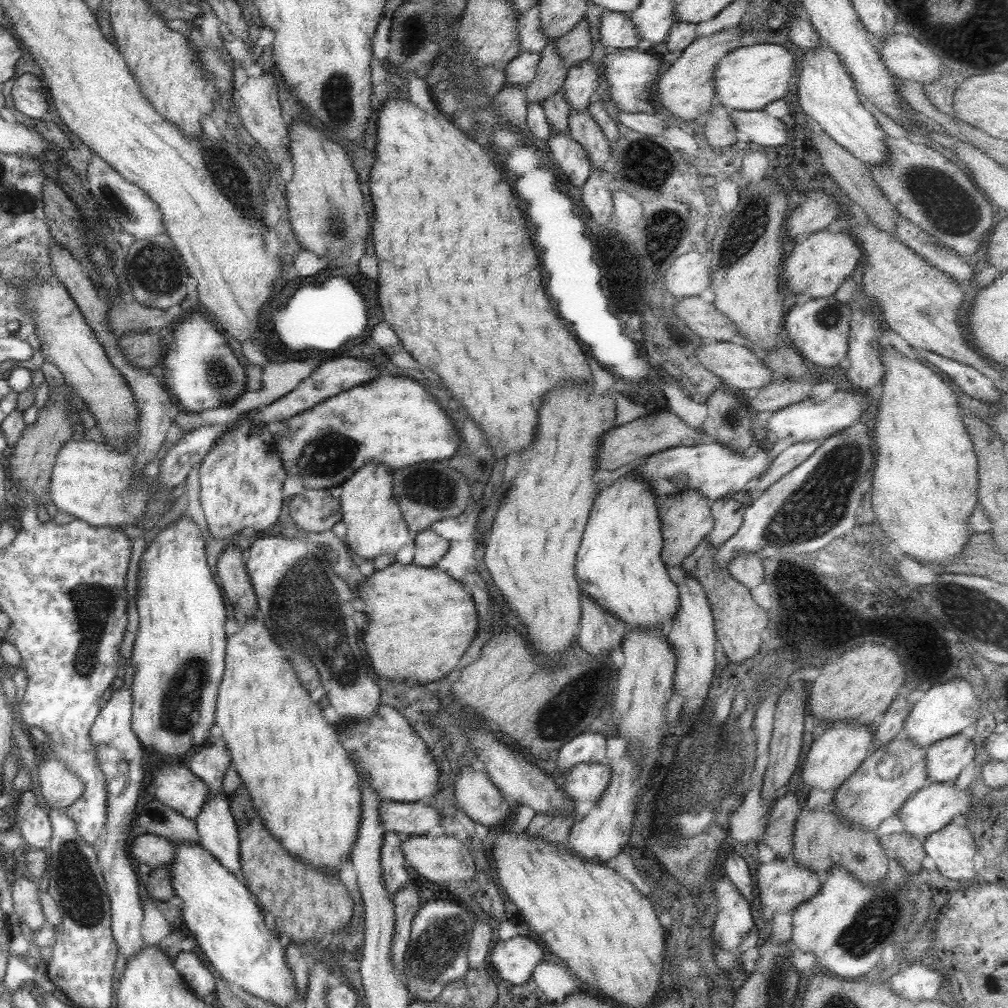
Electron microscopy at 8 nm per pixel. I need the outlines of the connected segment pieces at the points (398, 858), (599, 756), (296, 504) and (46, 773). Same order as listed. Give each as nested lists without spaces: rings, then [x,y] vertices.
[[[386,832],[380,848],[381,878],[384,881],[384,888],[391,897],[409,882],[407,864],[400,847],[401,841],[394,832]]]
[[[583,732],[561,746],[554,762],[562,774],[577,763],[604,763],[606,738],[600,732]]]
[[[308,490],[289,499],[289,516],[299,530],[320,532],[340,522],[340,505],[328,490]]]
[[[48,756],[37,767],[39,792],[47,809],[65,811],[81,796],[82,784],[57,758]]]

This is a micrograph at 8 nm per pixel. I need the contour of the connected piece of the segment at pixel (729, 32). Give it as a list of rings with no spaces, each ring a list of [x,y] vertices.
[[[738,24],[733,28],[725,28],[719,32],[714,32],[711,36],[699,36],[691,41],[679,54],[677,58],[665,72],[657,77],[655,81],[656,106],[661,106],[667,110],[671,116],[689,122],[695,120],[699,114],[710,109],[714,99],[712,76],[716,64],[729,51],[739,47],[737,44],[737,32],[741,32]]]

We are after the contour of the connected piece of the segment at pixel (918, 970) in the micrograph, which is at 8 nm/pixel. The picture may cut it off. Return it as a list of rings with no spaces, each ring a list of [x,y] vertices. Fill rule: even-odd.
[[[911,964],[903,970],[898,970],[890,977],[891,988],[897,996],[909,1002],[916,1000],[933,1000],[939,996],[941,976],[937,970],[929,970],[921,964]]]

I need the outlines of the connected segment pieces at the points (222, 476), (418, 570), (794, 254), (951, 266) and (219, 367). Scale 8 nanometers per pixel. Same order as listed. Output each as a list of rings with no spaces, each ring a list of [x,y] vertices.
[[[240,412],[214,442],[209,452],[206,452],[205,458],[202,458],[198,469],[198,499],[211,538],[215,540],[231,538],[244,528],[251,528],[260,536],[265,534],[279,518],[283,504],[282,482],[286,479],[286,474],[278,454],[272,450],[273,434],[269,429],[270,426],[265,424],[250,424],[246,420],[246,412]]]
[[[425,529],[424,531],[419,531],[414,536],[410,537],[410,540],[413,541],[414,551],[412,554],[412,563],[411,564],[399,564],[391,563],[381,570],[376,570],[374,573],[371,573],[368,577],[365,577],[363,582],[360,582],[356,586],[355,596],[361,598],[363,603],[362,613],[367,618],[367,624],[365,624],[365,630],[361,632],[361,640],[363,640],[363,648],[365,648],[365,660],[369,666],[370,673],[385,686],[387,682],[406,682],[407,678],[413,678],[413,684],[430,684],[439,681],[443,678],[447,672],[450,672],[457,666],[458,660],[461,658],[461,655],[467,650],[471,638],[475,636],[475,629],[477,628],[478,618],[477,610],[475,609],[475,603],[471,595],[467,594],[462,587],[462,584],[459,582],[459,579],[451,578],[447,572],[442,570],[437,570],[432,568],[433,564],[437,563],[438,560],[447,552],[448,547],[450,546],[450,541],[439,537],[431,529]]]
[[[825,228],[797,240],[789,256],[783,260],[780,276],[782,290],[794,295],[805,294],[810,299],[832,295],[861,258],[859,245],[848,233],[843,230],[829,232]]]
[[[887,136],[885,144],[888,148],[888,163],[884,167],[868,166],[868,169],[872,181],[879,186],[889,205],[901,217],[895,218],[894,236],[933,268],[950,276],[959,286],[968,287],[972,282],[972,272],[964,258],[973,254],[979,248],[979,244],[987,238],[985,234],[991,231],[992,206],[959,167],[923,142],[907,137]]]
[[[193,313],[183,317],[183,320],[173,328],[170,335],[171,340],[165,346],[165,352],[161,358],[161,362],[164,363],[162,384],[179,409],[188,413],[211,410],[223,403],[234,401],[245,390],[245,372],[241,368],[241,364],[237,362],[237,358],[226,345],[226,338],[216,330],[213,324],[207,321],[205,316]]]

